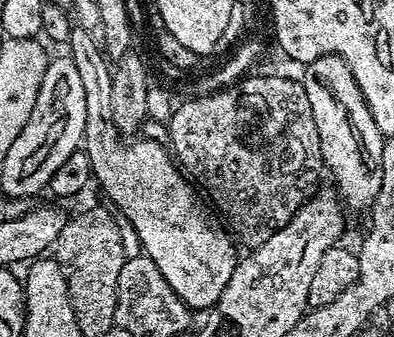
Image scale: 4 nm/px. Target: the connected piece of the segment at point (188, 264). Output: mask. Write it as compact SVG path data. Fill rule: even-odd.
M79 28L72 29L70 46L70 53L79 63L81 80L85 83L85 149L74 150L69 160L63 161L57 167L57 172L53 172L53 178L49 180L47 190L55 194L79 194L90 184L92 170L100 188L107 193L106 201L120 215L123 213L127 217L128 224L135 229L135 234L143 245L142 253L151 258L153 264L157 264L169 288L177 292L179 299L191 311L210 310L221 292L225 292L229 276L233 276L237 246L232 235L218 221L215 223L207 215L208 207L204 199L166 149L156 149L146 140L138 140L132 146L123 146L125 138L113 124L113 111L109 104L112 63L101 46L89 40Z

